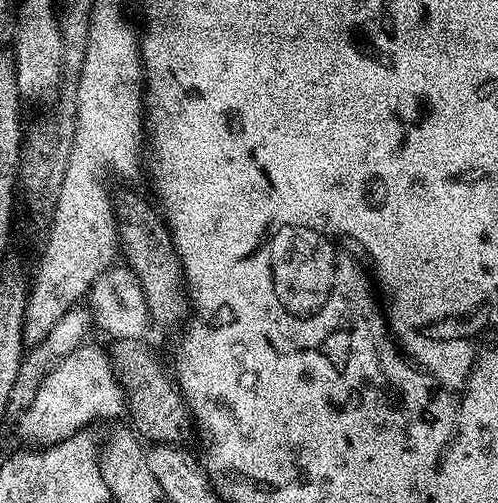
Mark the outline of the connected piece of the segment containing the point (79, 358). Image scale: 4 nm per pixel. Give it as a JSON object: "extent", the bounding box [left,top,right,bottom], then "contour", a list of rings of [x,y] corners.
{"extent":[19,345,128,445],"contour":[[[84,345],[58,360],[39,380],[19,419],[19,435],[27,445],[50,445],[84,430],[94,419],[115,419],[128,410],[111,356],[99,347]]]}

